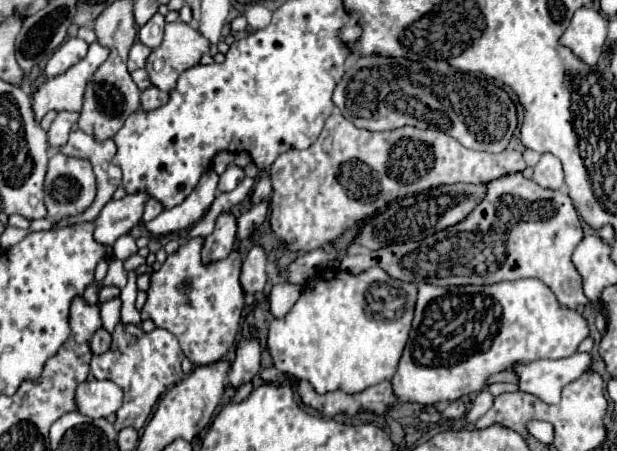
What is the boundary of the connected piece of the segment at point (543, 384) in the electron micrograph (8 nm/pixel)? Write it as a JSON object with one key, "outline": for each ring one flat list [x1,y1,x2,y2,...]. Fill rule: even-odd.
{"outline":[[575,352,559,360,537,360,529,366,515,366,519,374,519,390,541,398,547,404,557,404,565,384,577,380,591,368,591,354]]}

